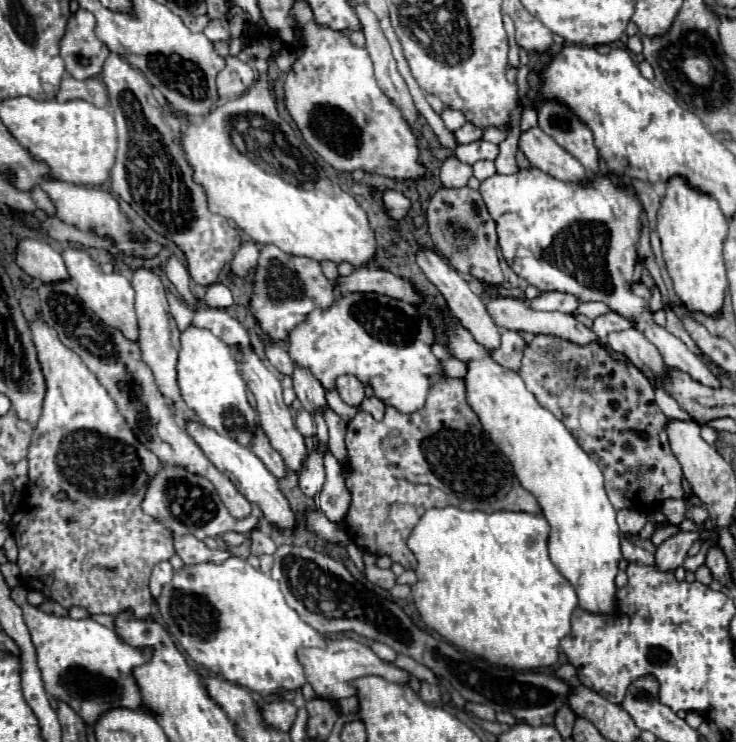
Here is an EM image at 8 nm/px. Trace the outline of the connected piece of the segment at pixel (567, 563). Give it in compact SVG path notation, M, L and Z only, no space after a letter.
M446 317L450 335L450 353L468 363L466 399L476 411L484 433L510 459L514 475L520 485L530 491L550 523L548 549L556 569L574 587L580 609L592 615L616 615L616 575L622 559L620 529L616 523L616 509L604 491L604 477L600 467L582 451L572 433L544 409L536 397L524 387L516 371L494 363L490 351L484 351L456 317Z

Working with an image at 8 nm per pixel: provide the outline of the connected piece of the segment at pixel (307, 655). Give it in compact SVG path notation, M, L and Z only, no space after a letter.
M338 639L338 641L328 641L326 649L304 649L300 651L300 661L306 669L306 679L314 687L320 699L328 701L338 701L344 697L356 695L356 689L350 685L358 677L366 675L378 675L384 677L386 681L398 683L398 685L408 685L410 673L406 669L396 667L394 663L382 661L368 645L362 645L354 639Z

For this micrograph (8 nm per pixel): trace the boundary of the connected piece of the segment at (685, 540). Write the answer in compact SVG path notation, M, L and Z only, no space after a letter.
M684 531L666 539L656 549L656 567L660 567L662 571L674 571L676 567L680 567L688 555L688 549L696 540L698 533L684 533Z

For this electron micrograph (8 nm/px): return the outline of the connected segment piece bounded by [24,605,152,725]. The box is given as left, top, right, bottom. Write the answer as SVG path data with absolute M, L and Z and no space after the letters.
M24 605L24 623L28 625L32 643L36 647L36 661L38 661L38 667L42 673L46 693L52 695L54 699L70 705L88 725L96 725L100 715L104 715L106 711L116 709L116 707L126 707L126 709L134 709L134 711L142 709L142 711L150 713L150 709L142 701L142 695L140 695L140 689L138 689L138 683L136 683L132 671L152 657L152 649L148 649L148 647L136 649L136 647L128 645L124 639L120 639L112 629L108 629L92 619L76 621L70 617L56 617L56 615L42 613L30 605Z

